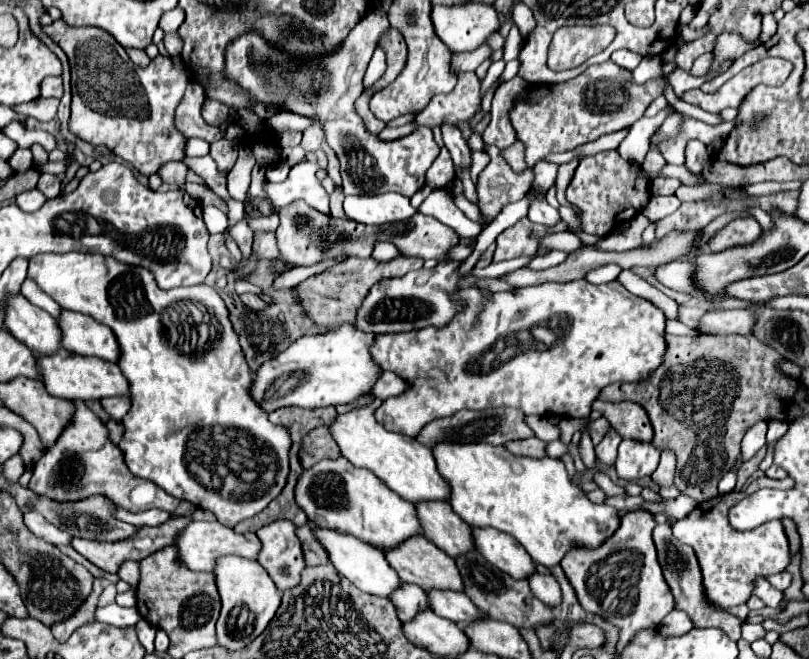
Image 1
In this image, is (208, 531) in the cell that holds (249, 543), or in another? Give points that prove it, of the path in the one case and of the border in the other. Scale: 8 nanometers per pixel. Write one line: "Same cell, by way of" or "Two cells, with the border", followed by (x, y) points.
Same cell, by way of (228, 534)

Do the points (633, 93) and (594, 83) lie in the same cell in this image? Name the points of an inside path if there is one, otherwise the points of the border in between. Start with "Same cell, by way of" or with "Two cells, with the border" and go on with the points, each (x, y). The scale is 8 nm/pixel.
Same cell, by way of (633, 92)

